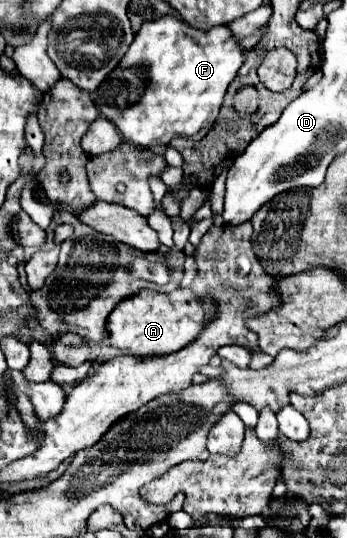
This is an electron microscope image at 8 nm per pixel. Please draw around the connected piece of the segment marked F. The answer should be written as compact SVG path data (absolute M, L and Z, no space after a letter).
M160 17L156 21L146 21L136 33L128 53L126 63L122 61L116 71L98 87L96 109L100 117L112 121L118 131L134 145L154 149L158 145L168 145L174 137L204 137L214 125L224 93L236 71L242 65L242 49L252 49L262 37L256 31L252 37L236 41L228 27L212 27L210 31L200 31L188 27L178 17Z

